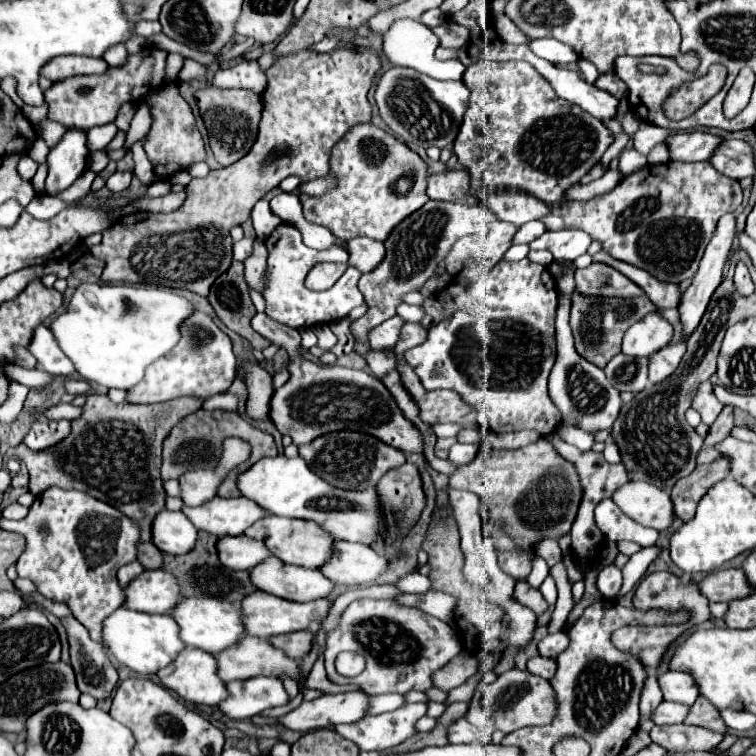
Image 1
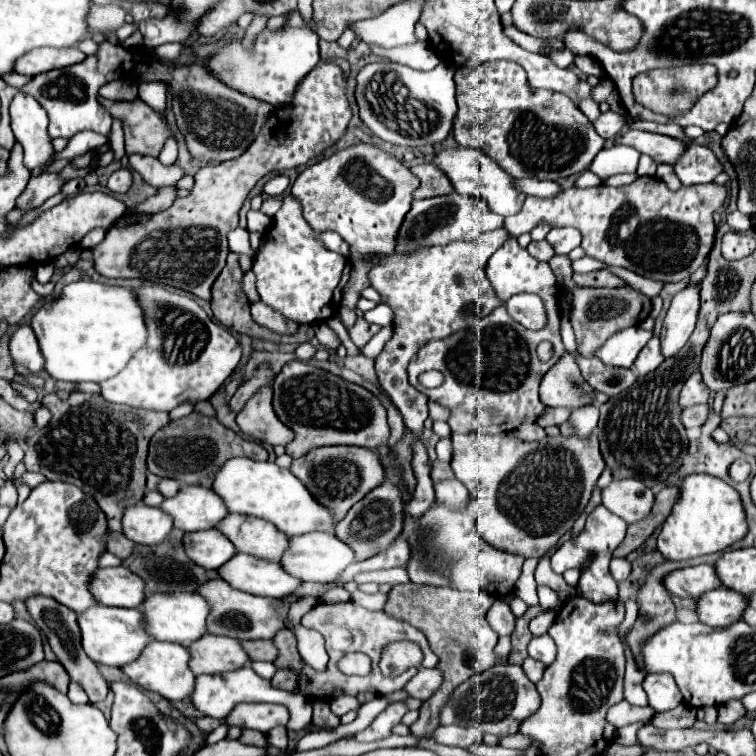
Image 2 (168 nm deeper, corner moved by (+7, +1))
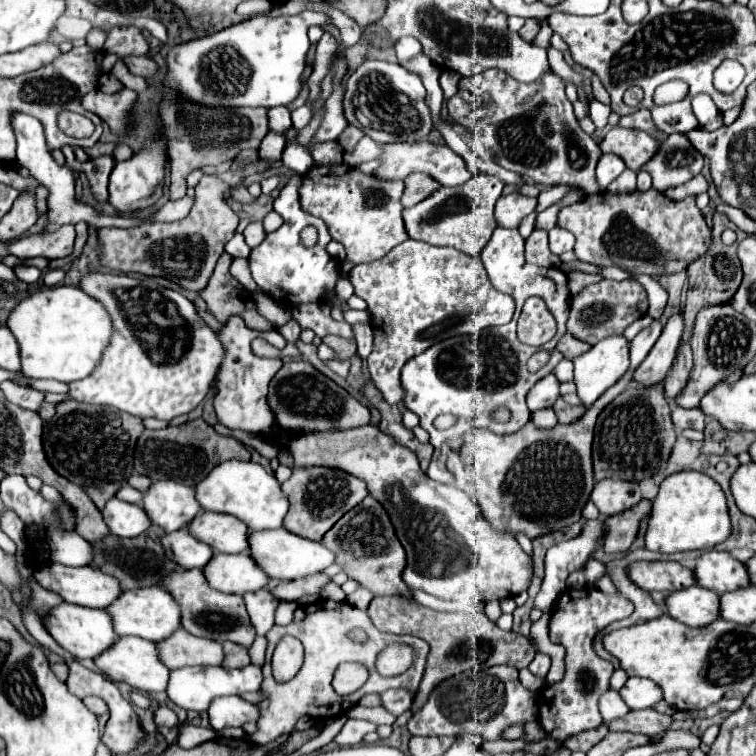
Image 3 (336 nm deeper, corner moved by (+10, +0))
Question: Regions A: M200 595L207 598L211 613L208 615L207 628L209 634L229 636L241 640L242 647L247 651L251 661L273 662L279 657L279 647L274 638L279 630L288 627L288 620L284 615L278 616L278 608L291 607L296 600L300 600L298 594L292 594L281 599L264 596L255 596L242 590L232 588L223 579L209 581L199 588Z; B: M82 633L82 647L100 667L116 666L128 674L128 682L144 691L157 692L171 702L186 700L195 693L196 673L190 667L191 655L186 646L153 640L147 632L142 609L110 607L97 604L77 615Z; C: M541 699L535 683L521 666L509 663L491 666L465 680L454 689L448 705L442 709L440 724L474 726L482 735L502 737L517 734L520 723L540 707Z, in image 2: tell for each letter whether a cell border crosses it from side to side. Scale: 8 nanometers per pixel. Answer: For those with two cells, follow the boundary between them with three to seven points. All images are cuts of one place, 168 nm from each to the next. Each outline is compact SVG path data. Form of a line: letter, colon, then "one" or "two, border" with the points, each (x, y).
A: two, border (273, 639), (259, 638), (241, 641)
B: two, border (152, 640), (134, 660), (124, 665), (120, 670)
C: one

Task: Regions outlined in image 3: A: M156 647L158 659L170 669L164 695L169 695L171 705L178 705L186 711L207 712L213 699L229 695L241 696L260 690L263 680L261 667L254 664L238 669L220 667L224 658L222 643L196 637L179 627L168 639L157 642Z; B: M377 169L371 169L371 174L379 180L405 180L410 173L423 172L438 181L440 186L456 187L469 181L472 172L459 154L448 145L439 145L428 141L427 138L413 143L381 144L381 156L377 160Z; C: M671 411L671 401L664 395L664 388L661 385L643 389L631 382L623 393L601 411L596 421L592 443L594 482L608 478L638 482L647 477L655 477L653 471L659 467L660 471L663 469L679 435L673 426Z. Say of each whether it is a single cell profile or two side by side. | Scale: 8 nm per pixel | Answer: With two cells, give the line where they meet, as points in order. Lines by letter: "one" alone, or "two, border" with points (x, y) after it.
A: two, border (219, 666), (187, 665), (170, 670)
B: one
C: one

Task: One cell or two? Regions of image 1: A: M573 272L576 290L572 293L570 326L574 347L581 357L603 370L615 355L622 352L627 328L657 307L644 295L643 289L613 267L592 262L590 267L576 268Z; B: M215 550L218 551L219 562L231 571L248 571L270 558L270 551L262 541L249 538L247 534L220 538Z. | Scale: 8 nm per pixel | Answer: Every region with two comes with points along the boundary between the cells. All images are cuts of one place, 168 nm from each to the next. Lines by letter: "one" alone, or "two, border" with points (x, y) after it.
A: two, border (576, 290), (585, 295), (596, 297), (633, 297), (640, 294), (643, 295)
B: one

